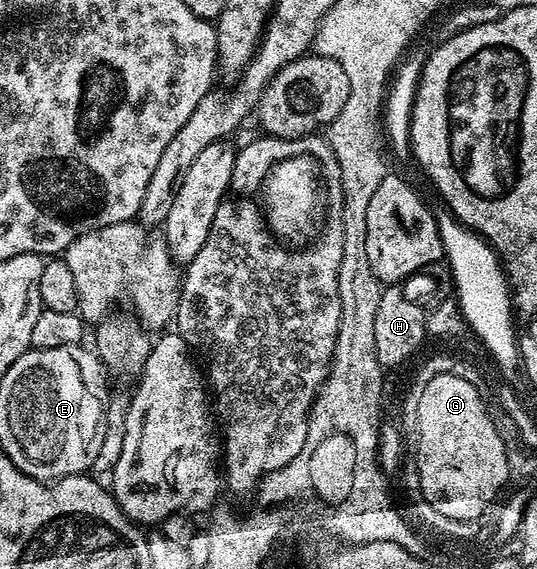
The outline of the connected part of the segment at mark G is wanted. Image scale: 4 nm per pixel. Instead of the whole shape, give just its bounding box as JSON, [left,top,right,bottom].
[414,372,510,520]

